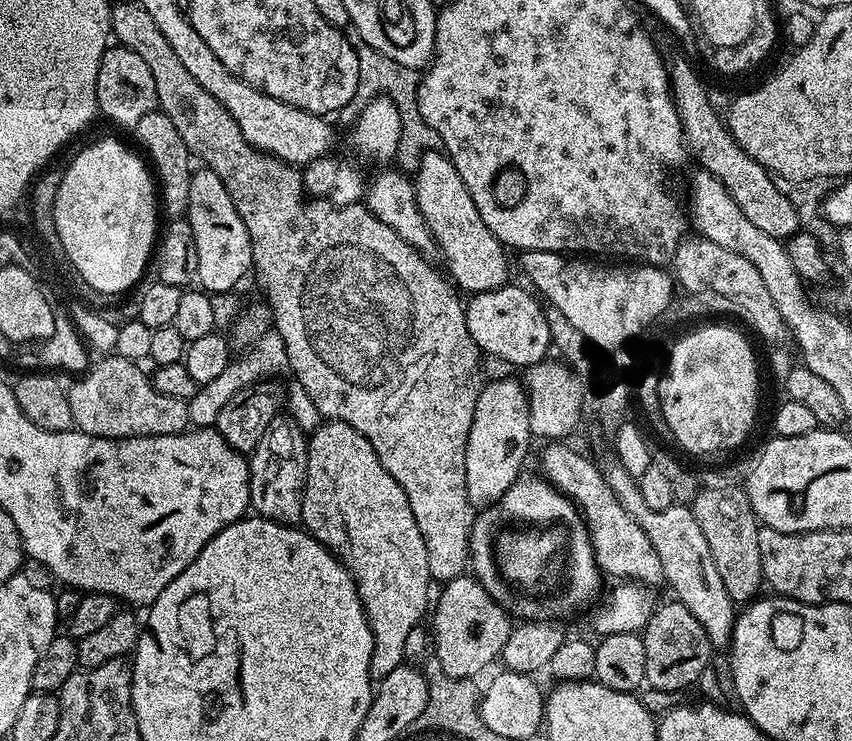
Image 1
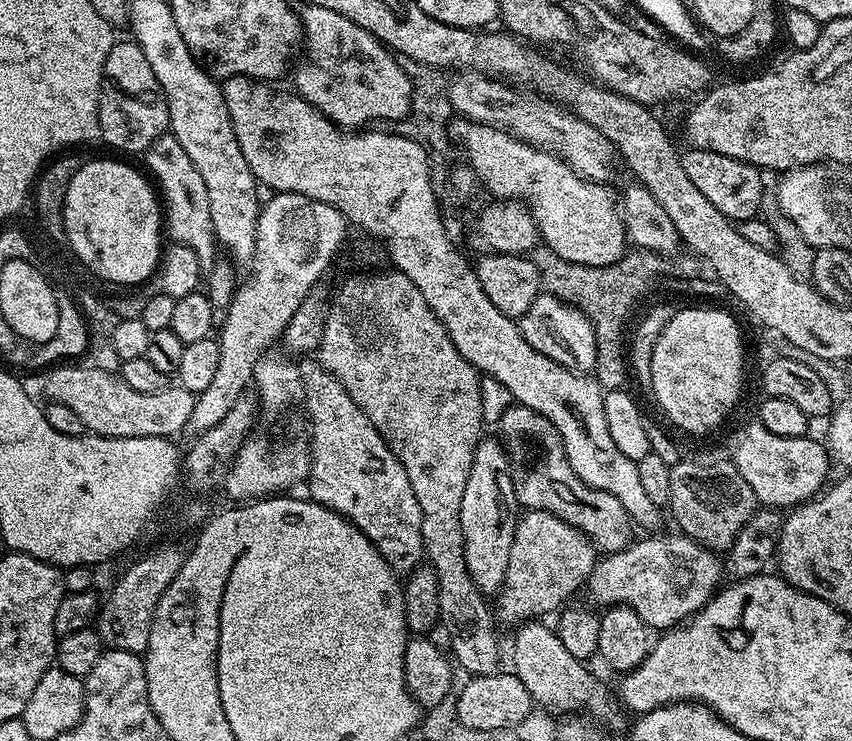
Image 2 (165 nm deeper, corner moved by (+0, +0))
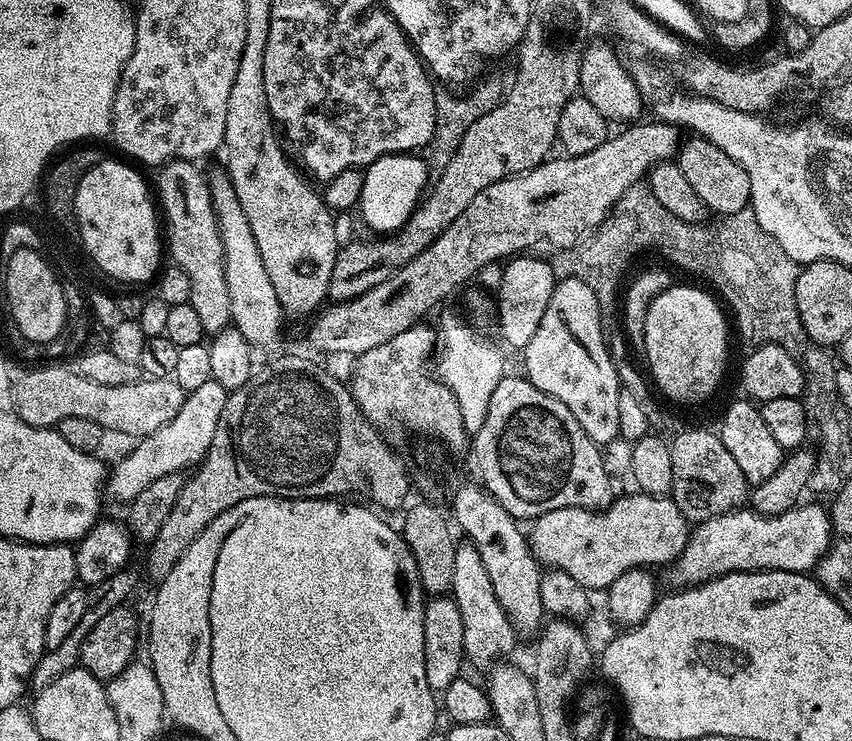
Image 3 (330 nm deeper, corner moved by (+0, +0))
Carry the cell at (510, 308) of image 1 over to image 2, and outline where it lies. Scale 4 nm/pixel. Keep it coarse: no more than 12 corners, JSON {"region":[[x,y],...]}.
{"region":[[549,292],[518,317],[538,354],[572,371],[596,367],[592,323]]}

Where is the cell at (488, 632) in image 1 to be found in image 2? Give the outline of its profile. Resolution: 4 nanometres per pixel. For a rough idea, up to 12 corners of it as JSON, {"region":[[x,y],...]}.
{"region":[[549,512],[517,519],[494,612],[511,626],[569,603],[598,549]]}

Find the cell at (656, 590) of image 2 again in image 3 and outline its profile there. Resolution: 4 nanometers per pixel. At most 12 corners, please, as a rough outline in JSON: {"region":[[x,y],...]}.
{"region":[[827,507],[701,520],[670,565],[676,590],[731,572],[811,573]]}

